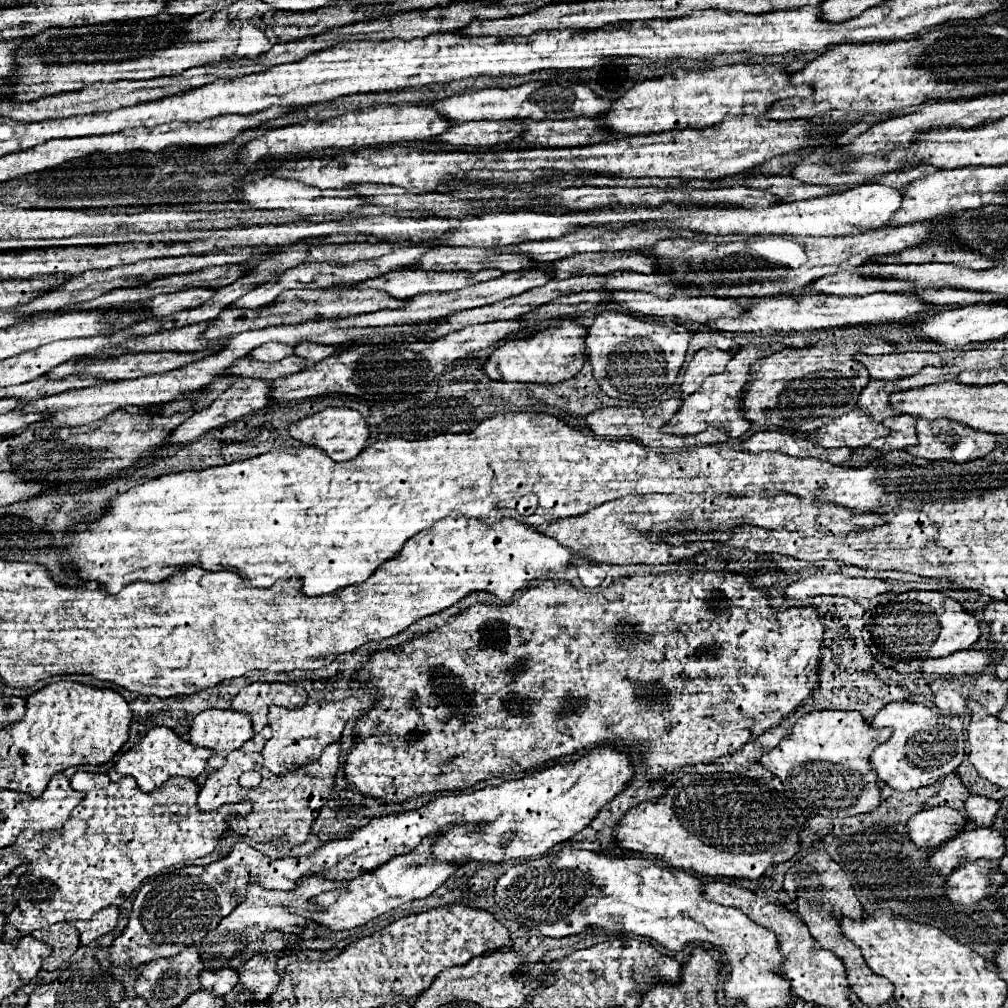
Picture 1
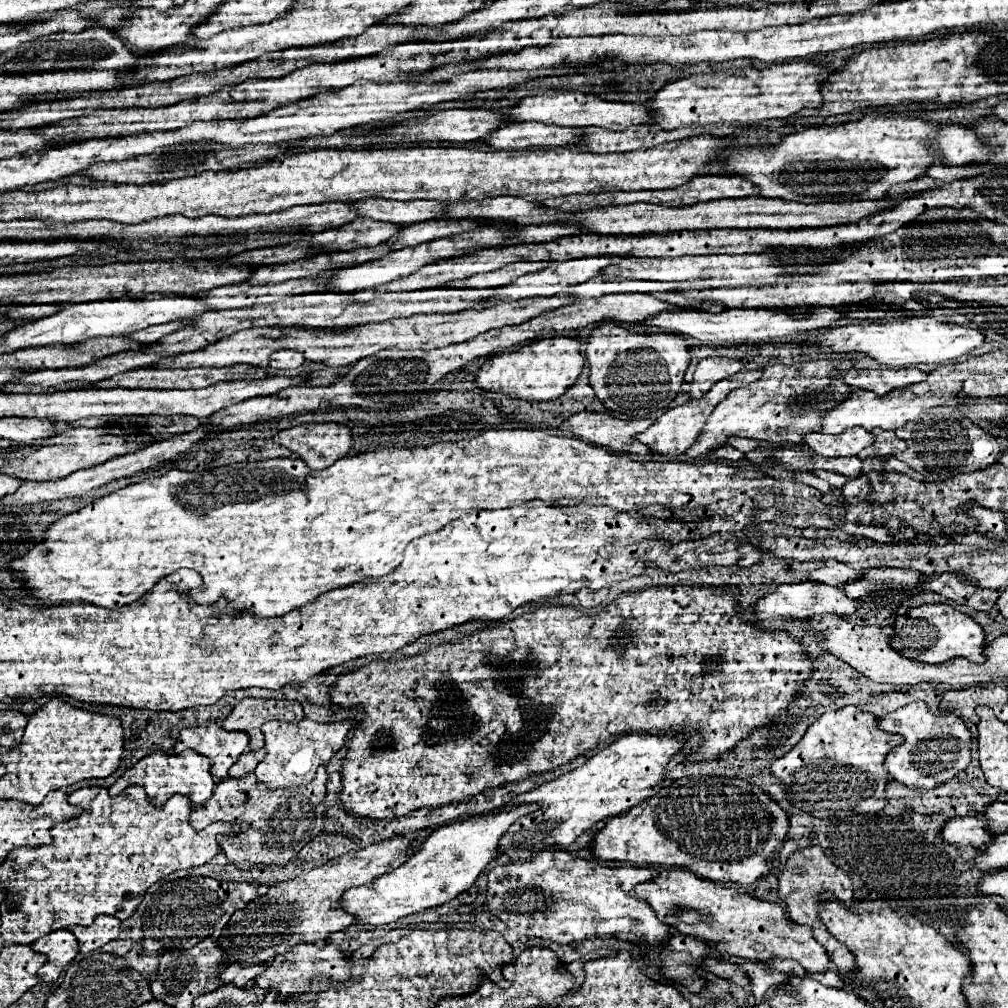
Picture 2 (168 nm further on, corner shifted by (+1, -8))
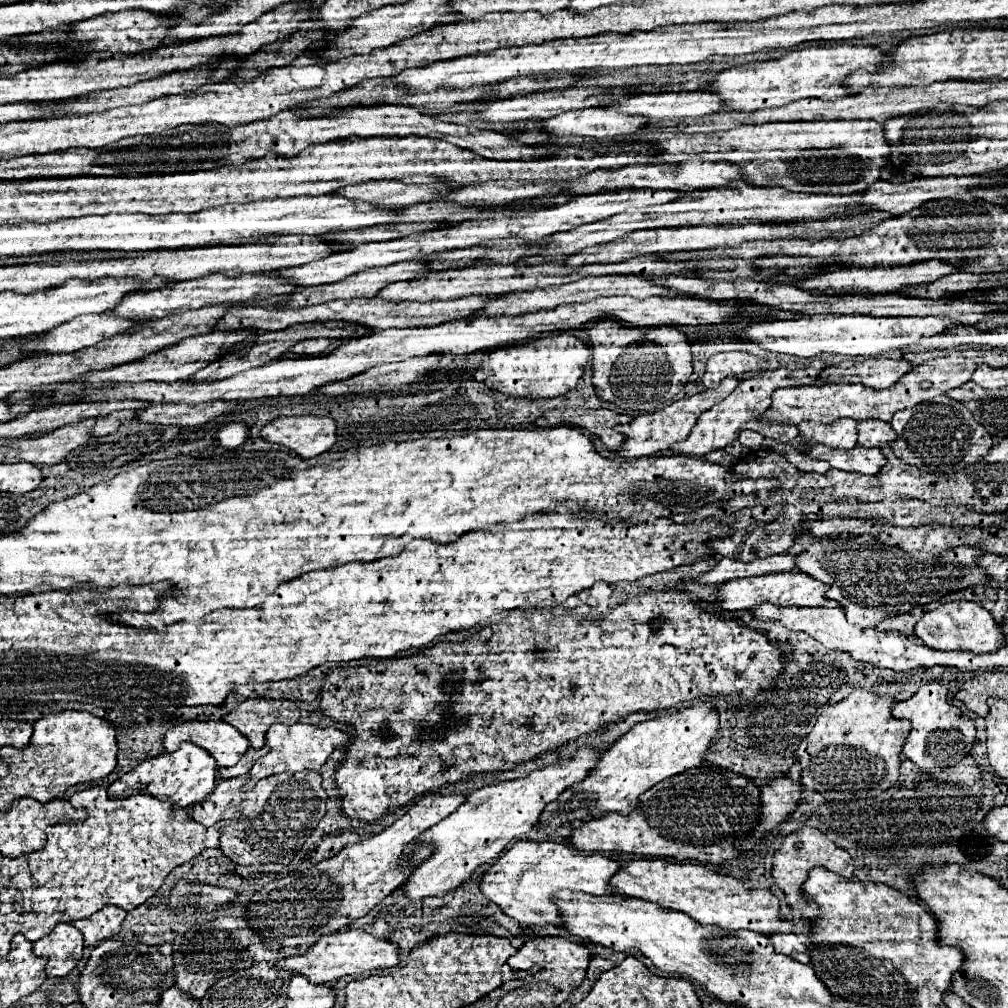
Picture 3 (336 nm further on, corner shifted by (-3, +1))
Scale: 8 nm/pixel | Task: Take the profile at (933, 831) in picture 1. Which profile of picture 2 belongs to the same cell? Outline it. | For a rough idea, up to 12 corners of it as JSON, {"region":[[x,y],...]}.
{"region":[[955,816],[941,828],[945,842],[979,848],[991,840],[979,816]]}

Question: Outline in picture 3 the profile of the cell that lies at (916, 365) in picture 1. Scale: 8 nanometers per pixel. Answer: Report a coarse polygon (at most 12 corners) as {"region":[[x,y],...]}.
{"region":[[849,359],[819,373],[821,383],[887,389],[909,361]]}

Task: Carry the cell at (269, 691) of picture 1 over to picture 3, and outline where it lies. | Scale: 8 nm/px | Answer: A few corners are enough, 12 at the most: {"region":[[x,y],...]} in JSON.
{"region":[[247,699],[223,721],[261,749],[269,725],[299,721],[289,699]]}

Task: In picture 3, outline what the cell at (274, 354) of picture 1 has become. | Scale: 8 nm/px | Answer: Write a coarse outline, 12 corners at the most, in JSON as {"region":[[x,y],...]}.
{"region":[[329,337],[305,339],[295,349],[297,355],[321,355],[331,347]]}

